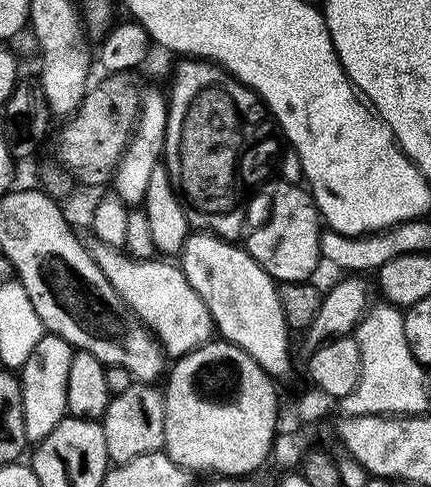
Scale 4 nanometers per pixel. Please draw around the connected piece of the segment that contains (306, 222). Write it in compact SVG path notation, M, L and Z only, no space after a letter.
M277 182L272 195L272 212L261 227L248 235L246 250L249 257L262 265L268 276L281 283L307 283L313 278L316 266L321 266L320 233L322 216L311 191L295 183Z

